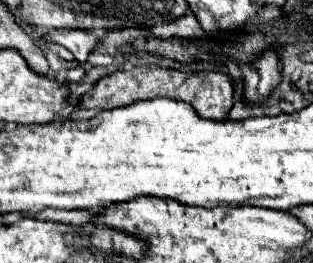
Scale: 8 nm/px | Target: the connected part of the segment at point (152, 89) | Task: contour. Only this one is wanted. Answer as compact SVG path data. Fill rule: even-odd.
M135 66L129 70L117 70L85 92L79 98L77 108L117 108L127 106L137 100L151 100L151 98L171 98L171 100L183 100L195 108L195 112L201 118L213 118L221 120L227 118L227 112L231 110L231 98L233 98L233 86L231 76L223 72L197 72L187 74L179 70L167 70L167 68L149 68L149 66Z

